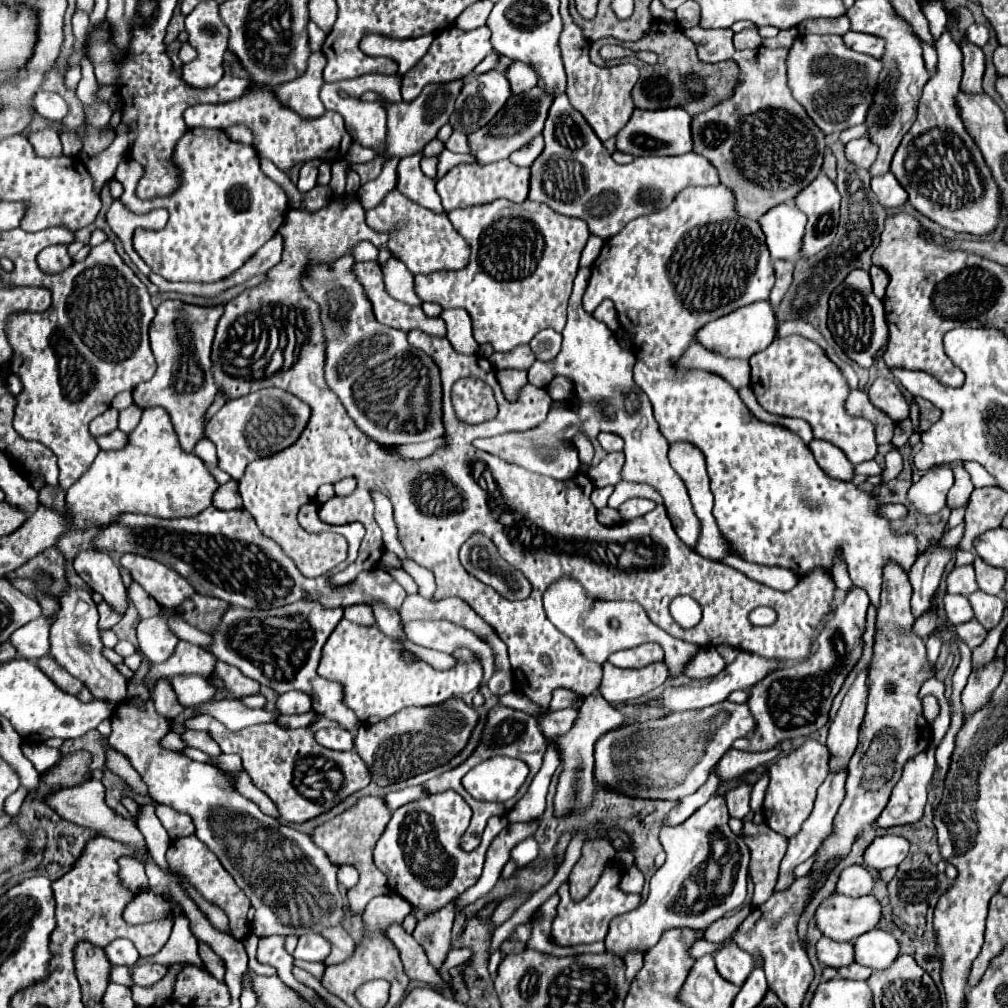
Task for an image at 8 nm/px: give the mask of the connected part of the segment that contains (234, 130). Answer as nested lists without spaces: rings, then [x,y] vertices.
[[[236,125],[236,127],[230,127],[226,131],[226,135],[230,135],[230,139],[238,141],[238,143],[252,143],[252,135],[250,135],[250,129],[242,127],[242,125]]]

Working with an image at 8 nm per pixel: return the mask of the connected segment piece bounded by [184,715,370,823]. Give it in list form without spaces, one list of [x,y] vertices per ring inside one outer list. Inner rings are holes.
[[[210,715],[186,719],[184,727],[188,731],[206,731],[220,745],[222,753],[238,755],[254,785],[272,799],[284,821],[302,823],[312,819],[370,783],[370,773],[356,751],[326,749],[314,741],[314,733],[308,729],[284,729],[276,723],[260,723],[232,733]]]

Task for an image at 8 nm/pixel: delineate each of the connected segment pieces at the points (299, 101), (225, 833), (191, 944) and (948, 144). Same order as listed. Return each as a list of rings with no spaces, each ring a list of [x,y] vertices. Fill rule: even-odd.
[[[312,53],[308,69],[302,73],[302,77],[296,77],[294,81],[276,85],[274,95],[278,97],[278,103],[284,107],[290,107],[296,115],[304,119],[318,119],[324,115],[322,101],[318,99],[318,87],[322,87],[322,69],[326,65],[326,59],[322,53]]]
[[[151,698],[142,711],[132,707],[128,701],[122,701],[112,717],[110,745],[130,759],[132,767],[140,773],[142,781],[146,783],[148,795],[158,805],[168,805],[192,817],[198,839],[208,845],[208,849],[220,859],[222,867],[234,877],[236,885],[242,887],[246,897],[252,901],[252,907],[256,909],[252,921],[252,933],[260,939],[272,935],[284,937],[284,935],[304,935],[308,929],[322,931],[324,927],[338,925],[342,917],[348,915],[348,911],[344,909],[344,903],[340,903],[340,891],[336,883],[338,867],[330,863],[326,853],[318,849],[306,833],[300,833],[292,827],[282,825],[278,819],[264,815],[252,801],[234,791],[232,781],[224,779],[224,775],[218,773],[212,765],[196,763],[174,751],[160,749],[158,743],[166,733],[168,733],[168,719],[156,713]]]
[[[174,907],[174,933],[170,935],[168,943],[152,957],[148,957],[152,963],[192,963],[196,967],[200,967],[203,971],[208,972],[205,968],[200,955],[198,955],[198,941],[194,939],[194,935],[190,933],[190,927],[186,923],[186,917],[178,911],[178,907]]]
[[[950,25],[944,27],[944,33],[936,41],[936,51],[938,71],[930,77],[930,81],[924,87],[922,99],[918,103],[918,119],[914,121],[912,129],[904,135],[892,159],[890,171],[910,195],[908,201],[916,211],[936,221],[944,229],[956,233],[986,235],[994,229],[1000,217],[998,191],[994,187],[994,181],[990,179],[988,167],[980,159],[976,143],[966,133],[960,117],[956,97],[960,93],[962,79],[962,51],[952,37]],[[944,133],[954,133],[956,137],[960,137],[960,141],[964,141],[964,147],[956,149],[952,141],[944,137]]]

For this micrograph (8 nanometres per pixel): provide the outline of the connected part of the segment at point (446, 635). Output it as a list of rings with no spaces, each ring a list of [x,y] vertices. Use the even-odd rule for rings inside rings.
[[[412,621],[404,625],[404,631],[412,643],[428,649],[436,649],[448,655],[452,655],[458,649],[468,649],[476,653],[476,659],[484,669],[484,683],[488,683],[488,679],[494,673],[494,657],[490,647],[472,631],[460,625],[454,625],[450,621]]]

